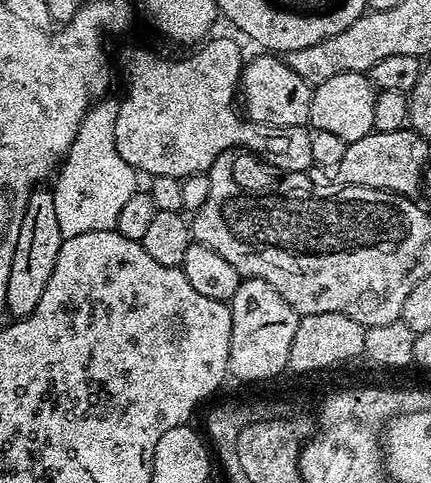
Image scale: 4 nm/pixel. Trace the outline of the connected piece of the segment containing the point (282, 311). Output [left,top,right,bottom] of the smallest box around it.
[228,278,301,382]

